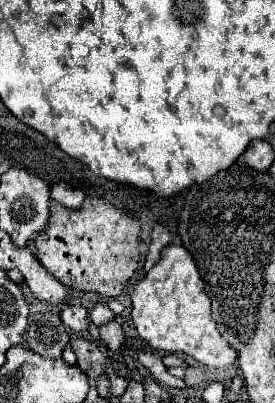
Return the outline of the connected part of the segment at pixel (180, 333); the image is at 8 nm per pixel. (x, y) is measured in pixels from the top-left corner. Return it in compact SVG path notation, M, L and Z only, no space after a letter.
M169 244L161 250L161 260L137 282L131 302L133 324L149 348L185 352L211 368L237 368L239 354L221 338L211 318L211 302L203 290L203 280L185 246Z

